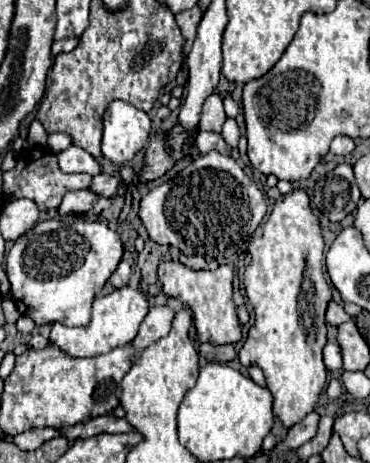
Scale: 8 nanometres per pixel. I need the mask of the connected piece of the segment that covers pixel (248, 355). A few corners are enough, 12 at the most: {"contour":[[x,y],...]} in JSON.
{"contour":[[305,190],[275,202],[243,282],[285,428],[327,382],[331,288]]}

